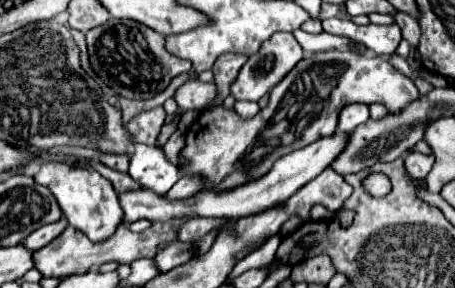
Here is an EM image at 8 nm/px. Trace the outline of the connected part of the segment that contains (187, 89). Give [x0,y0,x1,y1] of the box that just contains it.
[175,80,217,110]

